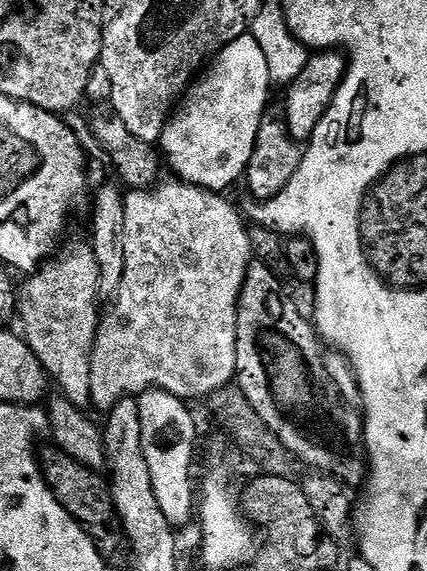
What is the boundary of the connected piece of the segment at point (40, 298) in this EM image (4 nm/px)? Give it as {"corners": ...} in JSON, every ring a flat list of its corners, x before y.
{"corners":[[75,241,65,245,44,261,38,272,28,276,31,278,24,287,22,284,17,313,20,323,23,323,24,340,37,355,54,384,56,381,59,385,60,394,75,407,88,410,92,406,92,353,101,320,99,268,88,242]]}

